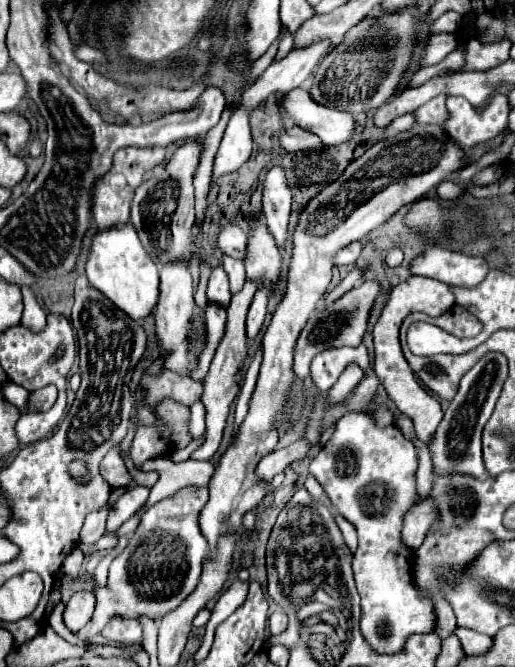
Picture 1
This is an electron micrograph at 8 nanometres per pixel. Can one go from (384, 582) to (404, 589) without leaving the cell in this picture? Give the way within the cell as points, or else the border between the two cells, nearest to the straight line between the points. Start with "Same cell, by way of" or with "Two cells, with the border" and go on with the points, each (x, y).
Same cell, by way of (392, 593)

